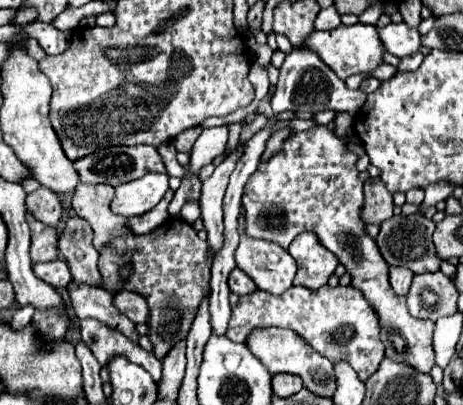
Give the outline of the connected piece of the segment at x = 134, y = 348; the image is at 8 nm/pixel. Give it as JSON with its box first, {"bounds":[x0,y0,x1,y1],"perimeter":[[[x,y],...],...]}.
{"bounds":[81,319,161,381],"perimeter":[[[83,319],[81,321],[81,339],[91,347],[93,355],[101,365],[107,365],[107,361],[113,355],[127,355],[129,361],[141,365],[145,371],[151,373],[153,381],[161,381],[161,361],[153,355],[141,349],[137,343],[129,341],[123,333],[103,325],[95,319]]]}

